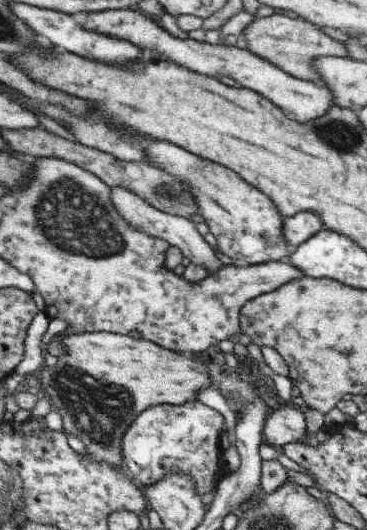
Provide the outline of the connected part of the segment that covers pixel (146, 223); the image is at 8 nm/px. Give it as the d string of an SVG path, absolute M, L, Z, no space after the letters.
M119 187L111 188L111 204L127 224L134 226L139 232L143 232L147 236L164 240L169 246L178 248L182 252L182 256L188 258L190 264L202 266L206 270L207 276L214 274L220 266L223 266L223 263L214 254L212 247L208 246L203 240L203 236L198 234L193 222L190 222L188 218L158 211L156 208L149 206L145 201L142 201L131 191Z

